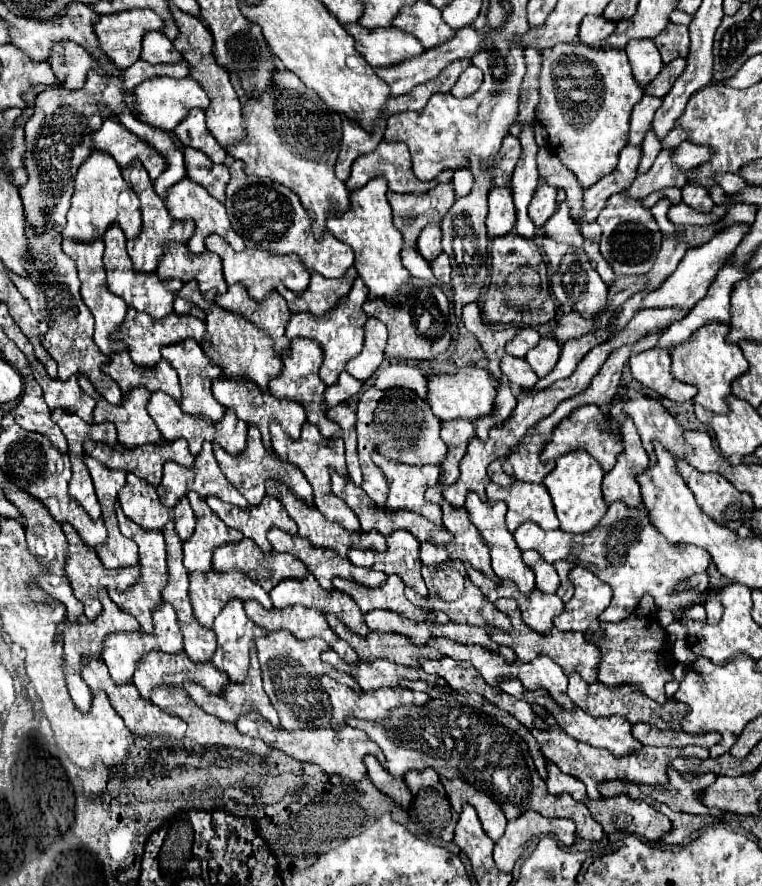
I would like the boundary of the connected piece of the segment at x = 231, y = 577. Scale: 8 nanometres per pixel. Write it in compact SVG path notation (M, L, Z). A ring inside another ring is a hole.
M210 572L206 574L190 574L190 602L196 620L212 630L214 618L222 612L226 602L230 600L258 600L266 610L274 608L270 602L270 596L254 584L250 578L238 572L228 572L228 574L218 574Z

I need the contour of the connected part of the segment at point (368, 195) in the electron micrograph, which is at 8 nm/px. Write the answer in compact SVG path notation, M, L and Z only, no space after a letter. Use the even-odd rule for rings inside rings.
M372 178L364 188L352 192L352 208L342 214L330 214L326 228L338 238L340 242L348 244L354 254L354 266L368 286L370 294L368 300L384 300L388 304L396 304L400 296L400 288L412 280L412 274L402 264L402 248L404 248L404 236L396 226L392 224L392 210L386 200L386 180L384 178Z

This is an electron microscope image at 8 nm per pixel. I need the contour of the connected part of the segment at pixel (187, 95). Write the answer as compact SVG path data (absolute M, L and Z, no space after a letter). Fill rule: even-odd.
M190 76L182 78L182 80L152 78L152 80L146 80L140 86L136 86L134 94L136 94L136 104L134 104L136 112L142 116L144 122L148 122L150 126L156 126L160 130L174 130L178 126L178 122L182 122L182 118L186 118L186 114L192 108L206 110L210 106L210 98L206 96L204 88Z

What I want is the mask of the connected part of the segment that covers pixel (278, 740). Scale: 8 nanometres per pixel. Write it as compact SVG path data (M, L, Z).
M252 712L248 716L242 716L236 722L236 728L240 734L250 736L250 738L260 738L264 740L268 746L300 760L300 762L308 762L308 764L316 764L320 766L328 776L340 776L340 778L348 778L348 780L362 780L366 778L366 768L364 768L364 756L372 754L382 766L384 766L384 758L382 758L382 750L362 732L350 726L342 726L338 730L334 728L322 728L322 730L300 730L300 732L286 732L286 730L276 730L272 728L260 714Z

